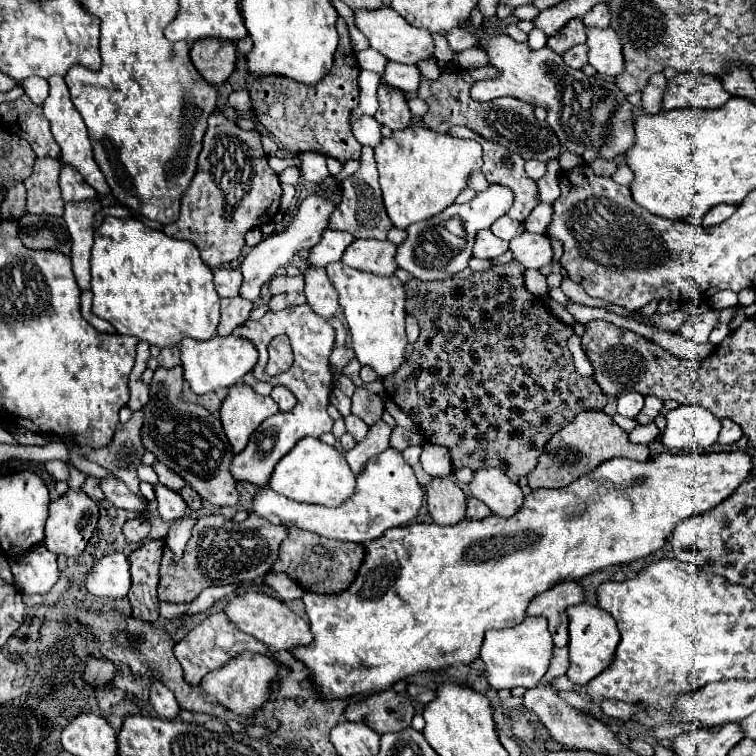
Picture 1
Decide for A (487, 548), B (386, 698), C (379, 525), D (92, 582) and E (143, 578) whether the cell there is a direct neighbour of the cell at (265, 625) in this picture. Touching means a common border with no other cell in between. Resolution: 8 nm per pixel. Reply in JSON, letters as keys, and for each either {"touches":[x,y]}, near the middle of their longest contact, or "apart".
{"A":{"touches":[311,634]},"B":"apart","C":"apart","D":"apart","E":"apart"}

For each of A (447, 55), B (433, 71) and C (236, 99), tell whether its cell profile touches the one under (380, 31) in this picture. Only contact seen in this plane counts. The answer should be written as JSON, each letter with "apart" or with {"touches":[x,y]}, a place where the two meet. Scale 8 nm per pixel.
{"A":{"touches":[433,45]},"B":{"touches":[423,60]},"C":"apart"}

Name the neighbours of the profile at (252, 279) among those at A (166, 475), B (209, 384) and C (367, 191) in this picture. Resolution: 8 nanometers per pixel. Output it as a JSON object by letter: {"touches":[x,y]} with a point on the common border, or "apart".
{"A":"apart","B":"apart","C":{"touches":[331,214]}}

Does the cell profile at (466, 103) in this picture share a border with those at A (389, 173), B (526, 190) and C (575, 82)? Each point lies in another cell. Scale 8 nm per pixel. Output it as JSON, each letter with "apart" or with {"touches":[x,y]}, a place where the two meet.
{"A":{"touches":[434,130]},"B":{"touches":[487,138]},"C":{"touches":[497,97]}}

